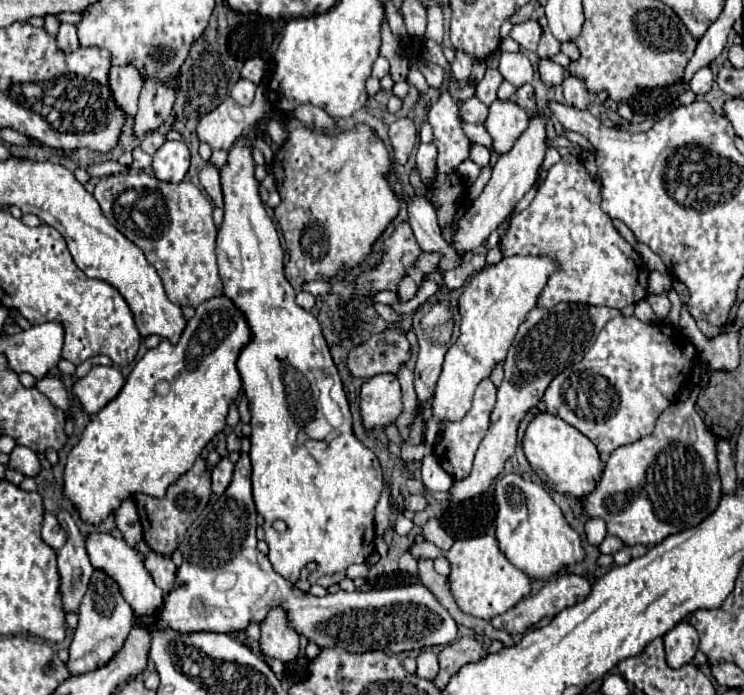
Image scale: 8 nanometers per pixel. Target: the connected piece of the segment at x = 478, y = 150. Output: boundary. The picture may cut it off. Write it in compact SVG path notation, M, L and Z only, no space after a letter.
M472 144L470 158L482 168L482 166L488 166L488 162L490 162L490 152L488 152L488 148L484 148L484 146L480 146L480 144Z

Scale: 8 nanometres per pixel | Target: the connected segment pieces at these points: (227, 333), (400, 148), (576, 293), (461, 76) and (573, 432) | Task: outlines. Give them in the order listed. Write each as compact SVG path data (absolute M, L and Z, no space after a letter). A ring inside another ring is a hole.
M222 294L202 302L196 308L194 318L188 320L178 344L162 340L136 362L118 396L96 414L96 420L86 426L82 440L68 454L68 464L64 470L64 494L78 508L82 520L90 524L102 522L110 512L116 510L116 504L120 504L124 496L132 496L134 492L164 496L168 484L176 482L184 472L188 472L188 468L192 468L204 446L226 426L228 406L240 392L236 360L250 338L252 332L244 314L228 296ZM158 382L170 384L166 396L156 394Z
M400 118L390 124L388 138L390 138L394 160L398 164L406 164L410 152L416 146L416 136L418 136L418 130L410 118Z
M562 156L562 160L548 170L530 206L512 214L498 246L502 256L548 256L558 264L558 272L546 282L536 306L552 308L558 302L576 302L622 310L646 296L650 270L640 254L616 232L612 218L602 212L602 182L592 178L578 158L576 170L568 172L570 168L572 158Z
M462 50L456 52L456 60L452 62L452 72L454 72L454 78L458 80L468 80L470 72L472 72L472 64L474 64L474 58Z
M548 412L538 414L528 424L522 446L532 470L540 476L544 484L548 484L558 494L586 498L600 482L602 462L600 462L596 446L582 432L578 432L576 428L572 428L558 416L552 416Z

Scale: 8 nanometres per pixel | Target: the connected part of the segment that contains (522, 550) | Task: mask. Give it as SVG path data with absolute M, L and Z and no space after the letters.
M504 474L496 480L496 502L498 548L528 578L550 580L568 566L584 560L586 552L580 534L566 522L564 514L542 486L528 482L518 474Z

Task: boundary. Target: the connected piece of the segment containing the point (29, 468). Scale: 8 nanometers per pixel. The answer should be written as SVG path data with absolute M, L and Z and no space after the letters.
M16 446L10 452L10 460L8 460L8 468L20 472L22 476L38 476L40 474L40 460L36 456L36 452L32 452L26 446Z

